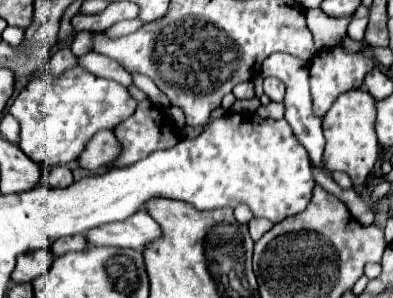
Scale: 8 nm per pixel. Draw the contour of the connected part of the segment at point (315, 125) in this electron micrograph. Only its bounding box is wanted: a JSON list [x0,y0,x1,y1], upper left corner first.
[262,53,324,167]

